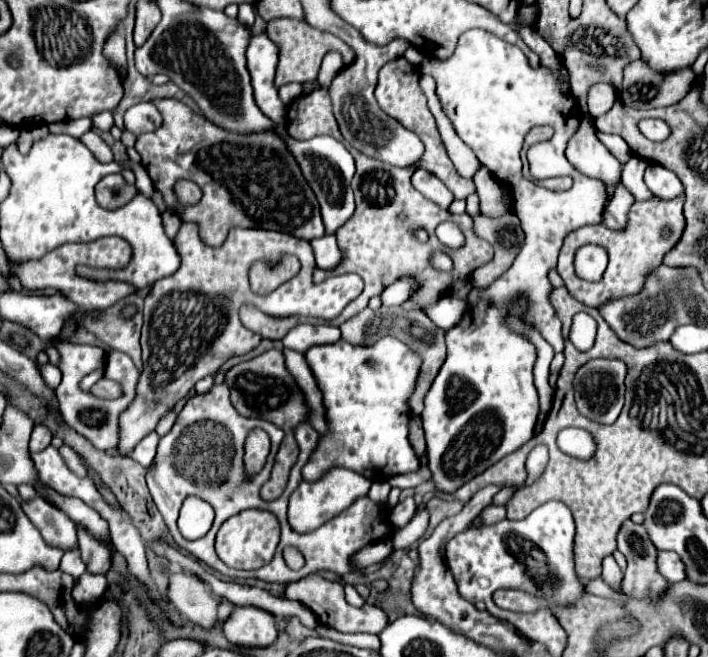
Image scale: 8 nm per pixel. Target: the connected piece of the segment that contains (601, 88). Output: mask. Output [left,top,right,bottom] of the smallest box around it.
[588,84,616,118]

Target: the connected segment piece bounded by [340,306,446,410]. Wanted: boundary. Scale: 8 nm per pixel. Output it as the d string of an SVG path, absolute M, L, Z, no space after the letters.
M400 306L394 308L380 308L380 310L362 310L360 314L352 316L350 320L346 320L342 326L342 340L350 342L350 344L362 344L362 346L370 346L380 338L380 330L384 330L384 334L392 334L398 340L402 340L410 350L418 352L422 356L422 368L420 368L420 376L418 376L418 384L410 396L410 408L412 410L422 410L422 398L428 392L432 380L436 378L440 366L444 364L446 358L446 344L444 344L444 330L438 328L424 312L420 310L402 310Z

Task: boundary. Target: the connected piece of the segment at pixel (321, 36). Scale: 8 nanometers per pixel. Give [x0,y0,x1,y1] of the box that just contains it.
[266,18,355,86]

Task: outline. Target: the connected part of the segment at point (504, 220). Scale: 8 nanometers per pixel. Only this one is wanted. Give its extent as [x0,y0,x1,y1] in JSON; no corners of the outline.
[470,210,524,288]

